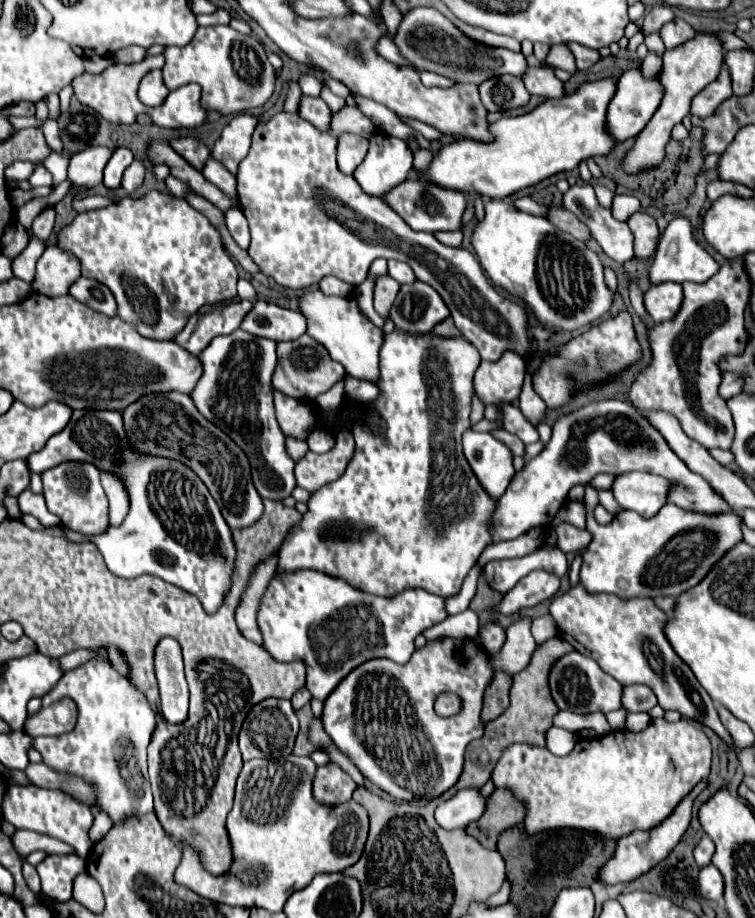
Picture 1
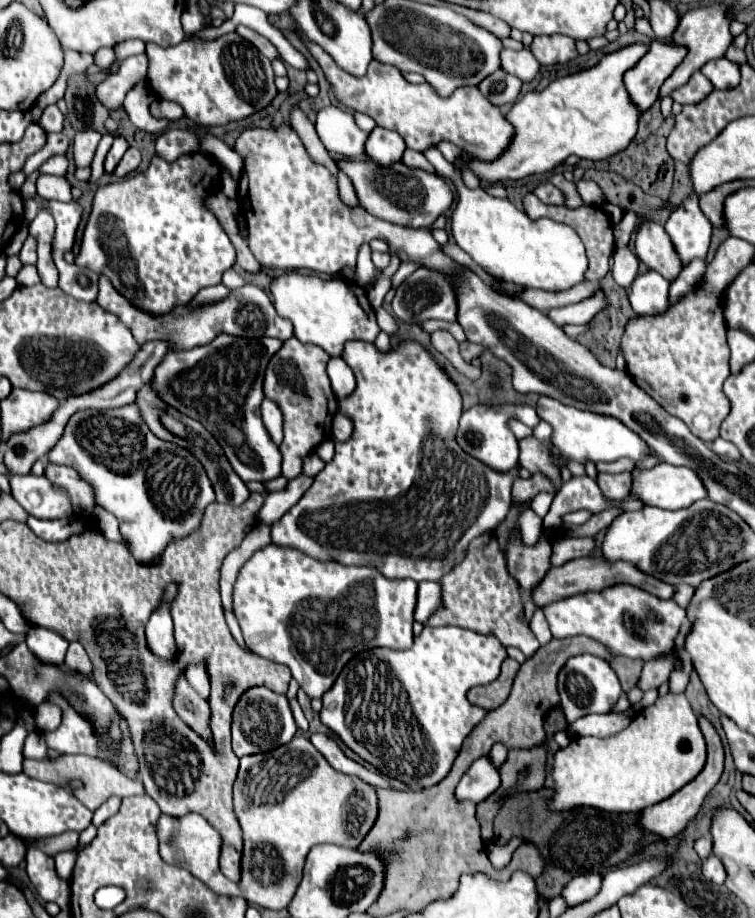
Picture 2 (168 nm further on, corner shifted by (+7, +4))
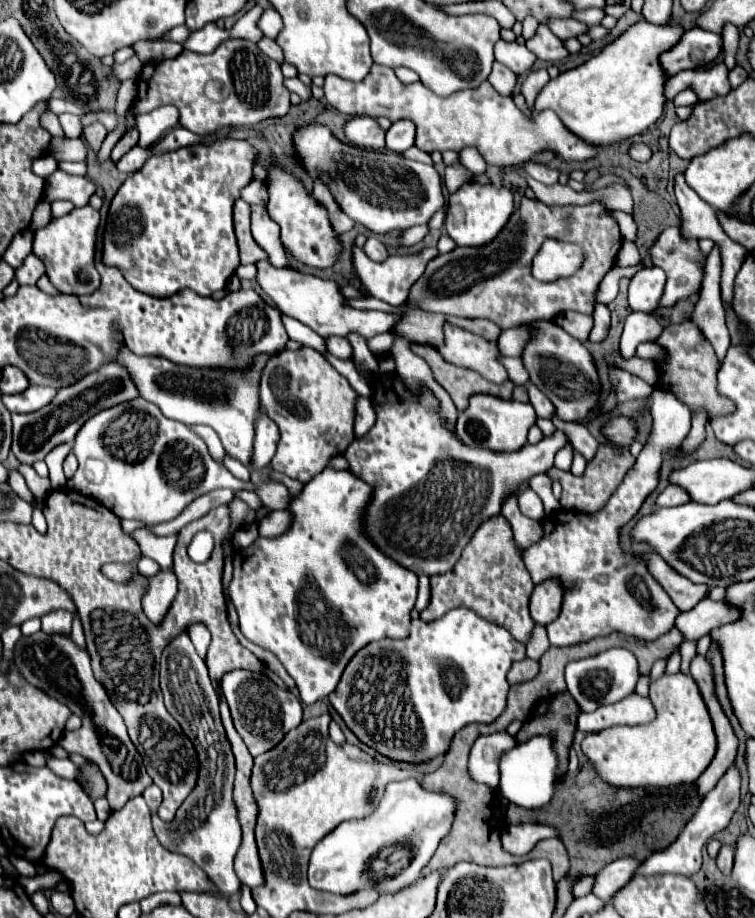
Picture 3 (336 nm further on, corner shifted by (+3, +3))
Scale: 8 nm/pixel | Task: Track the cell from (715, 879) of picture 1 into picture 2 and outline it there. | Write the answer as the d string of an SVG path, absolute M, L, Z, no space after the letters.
M709 855L709 859L703 861L703 877L715 885L723 885L725 883L725 869L723 863L715 857Z

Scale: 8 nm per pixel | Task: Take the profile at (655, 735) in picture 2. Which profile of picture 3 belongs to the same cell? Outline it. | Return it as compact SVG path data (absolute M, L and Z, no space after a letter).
M685 674L661 676L651 684L649 698L655 706L655 720L639 726L617 726L589 734L581 750L593 764L597 776L613 788L669 788L695 782L715 756L717 740L707 708L693 678Z

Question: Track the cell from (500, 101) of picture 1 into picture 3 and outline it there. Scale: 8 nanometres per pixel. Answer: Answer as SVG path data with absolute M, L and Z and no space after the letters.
M495 62L493 64L493 72L489 76L489 84L497 92L501 92L501 96L511 96L513 90L515 90L515 84L517 84L517 76L509 68L505 68L503 64Z

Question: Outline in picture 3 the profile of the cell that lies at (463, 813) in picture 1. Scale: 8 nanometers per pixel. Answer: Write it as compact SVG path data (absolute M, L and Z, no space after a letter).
M497 732L489 736L481 736L469 754L469 776L477 784L485 784L489 788L499 786L499 760L503 752L513 748L515 738L507 732Z

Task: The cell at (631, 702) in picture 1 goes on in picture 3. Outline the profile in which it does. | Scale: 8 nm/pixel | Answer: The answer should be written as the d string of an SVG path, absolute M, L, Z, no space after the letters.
M703 598L695 608L681 612L681 616L677 616L675 626L683 634L683 640L691 642L709 634L713 628L727 624L729 620L737 620L735 608L725 608L725 604L721 602Z

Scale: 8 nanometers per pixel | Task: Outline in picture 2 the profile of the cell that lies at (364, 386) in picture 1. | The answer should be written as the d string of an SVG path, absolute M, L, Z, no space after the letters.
M341 357L329 359L327 363L327 373L329 373L329 379L331 379L331 385L333 385L333 391L337 393L337 399L343 399L347 397L353 389L355 389L355 379L353 379L353 373L351 369L341 361Z

